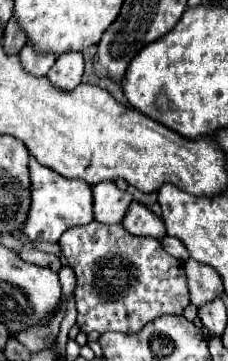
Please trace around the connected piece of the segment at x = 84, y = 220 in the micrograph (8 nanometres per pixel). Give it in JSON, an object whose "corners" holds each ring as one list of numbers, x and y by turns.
{"corners":[[30,157,30,179,32,179,32,211,28,213,28,223,24,225,24,233,30,241,48,241,58,243,60,235,76,225,88,225,94,219,94,201,92,201,92,185,80,179,68,179,56,175,56,171,36,163]]}

